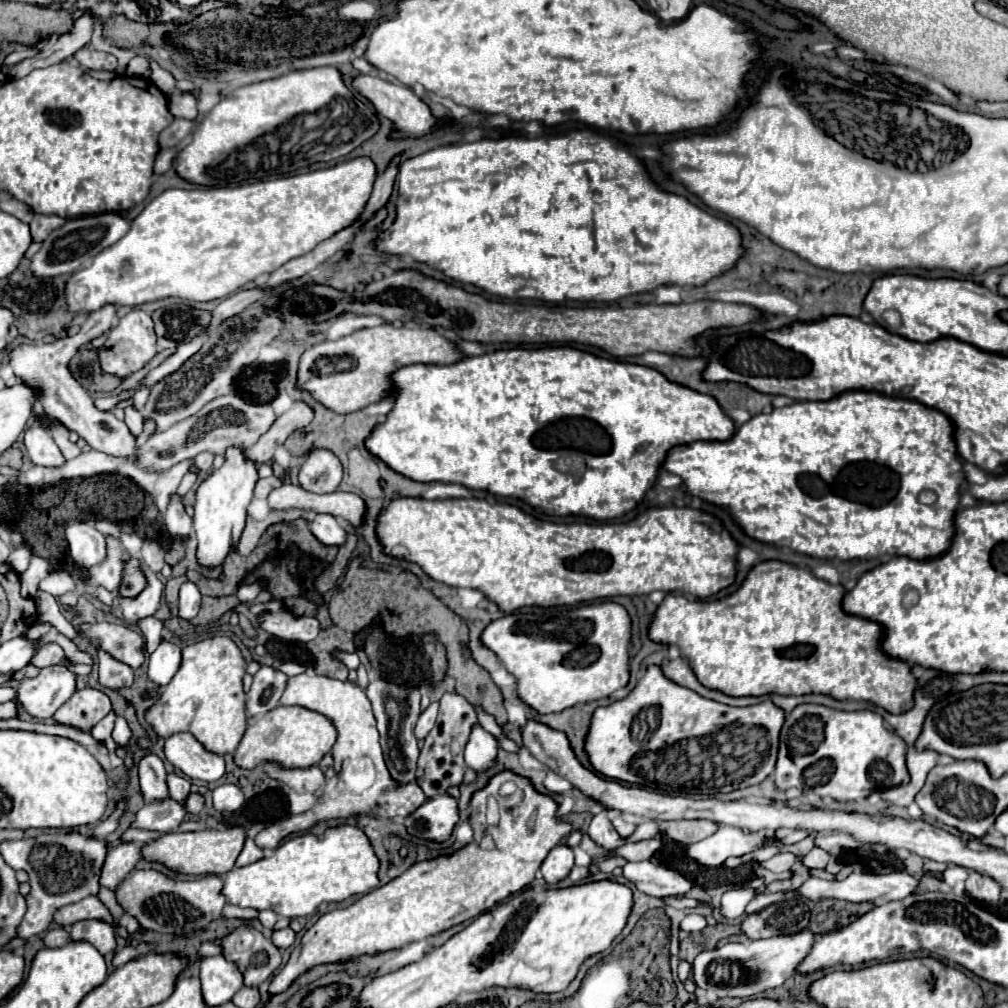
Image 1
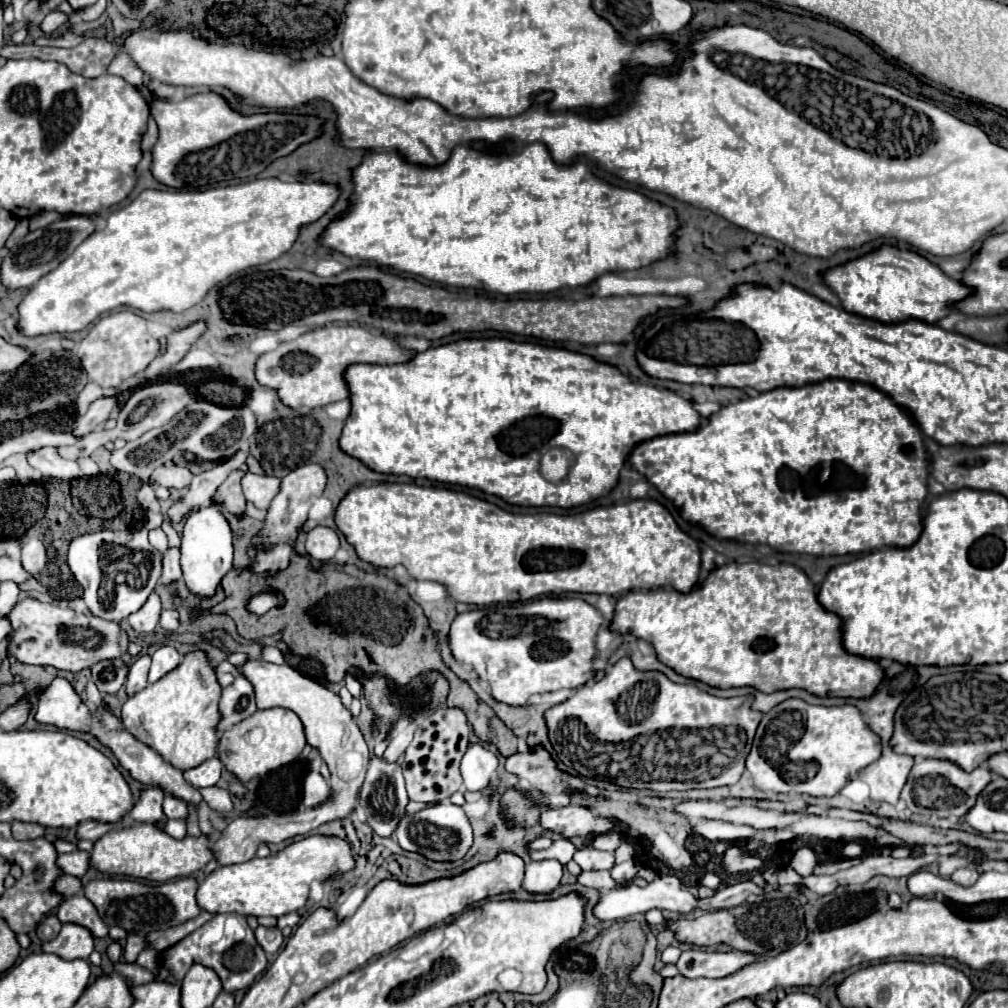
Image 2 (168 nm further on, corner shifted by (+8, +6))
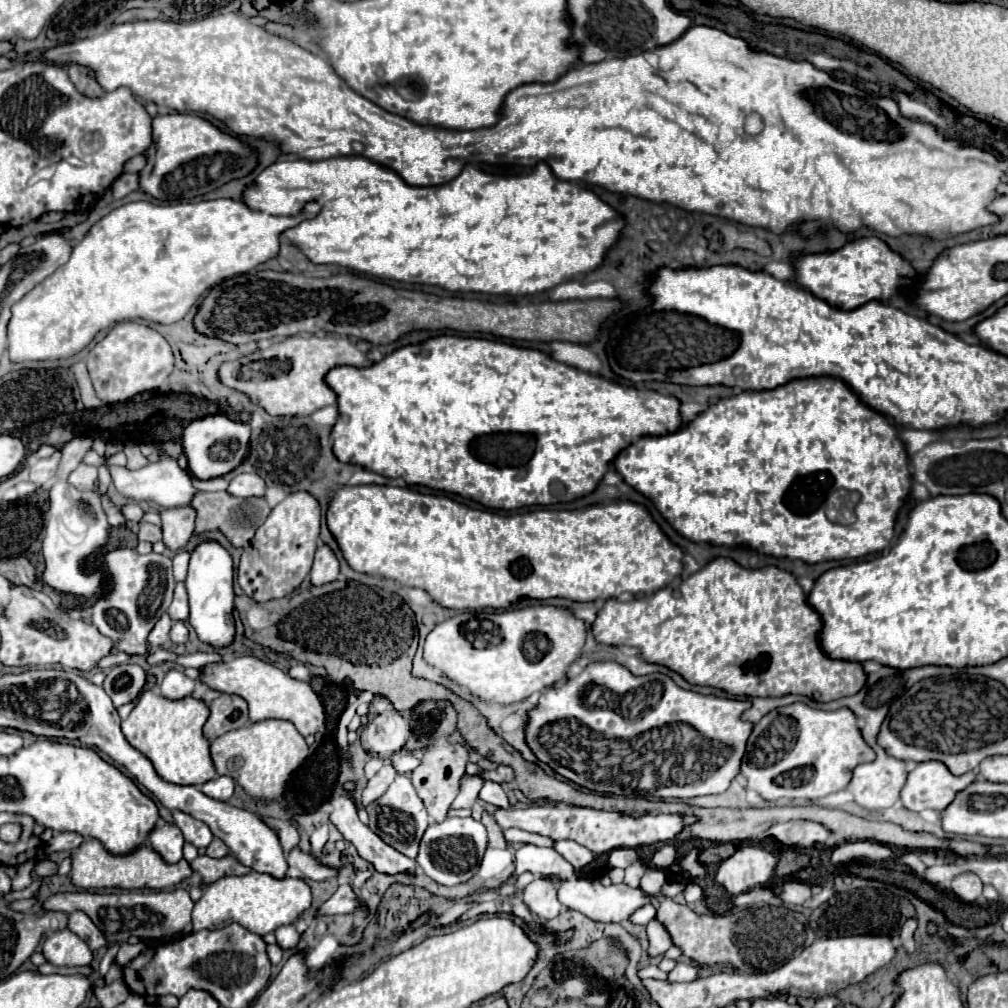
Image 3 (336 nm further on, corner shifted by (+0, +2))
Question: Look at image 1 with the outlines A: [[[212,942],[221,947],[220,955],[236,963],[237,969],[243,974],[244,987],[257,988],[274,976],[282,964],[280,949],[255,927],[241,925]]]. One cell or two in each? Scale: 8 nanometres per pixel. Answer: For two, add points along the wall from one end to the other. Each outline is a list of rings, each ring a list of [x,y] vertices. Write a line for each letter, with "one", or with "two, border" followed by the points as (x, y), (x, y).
A: one

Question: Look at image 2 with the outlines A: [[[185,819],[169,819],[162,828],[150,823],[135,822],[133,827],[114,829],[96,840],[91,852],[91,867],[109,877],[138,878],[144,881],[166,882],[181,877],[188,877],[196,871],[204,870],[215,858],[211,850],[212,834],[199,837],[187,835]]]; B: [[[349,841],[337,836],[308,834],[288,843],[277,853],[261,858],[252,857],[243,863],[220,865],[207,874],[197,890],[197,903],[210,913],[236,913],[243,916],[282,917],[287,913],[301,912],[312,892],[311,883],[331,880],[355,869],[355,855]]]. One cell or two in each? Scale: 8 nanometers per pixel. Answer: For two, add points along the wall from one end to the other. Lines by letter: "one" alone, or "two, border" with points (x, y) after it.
A: two, border (161, 828), (177, 838), (186, 835)
B: one

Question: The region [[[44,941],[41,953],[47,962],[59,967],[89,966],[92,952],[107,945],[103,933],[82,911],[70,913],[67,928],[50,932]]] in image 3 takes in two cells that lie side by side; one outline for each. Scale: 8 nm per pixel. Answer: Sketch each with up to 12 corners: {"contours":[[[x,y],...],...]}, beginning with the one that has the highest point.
{"contours":[[[82,911],[70,913],[67,928],[91,952],[107,945],[103,933]],[[68,928],[50,932],[41,953],[53,966],[83,967],[89,945]]]}

